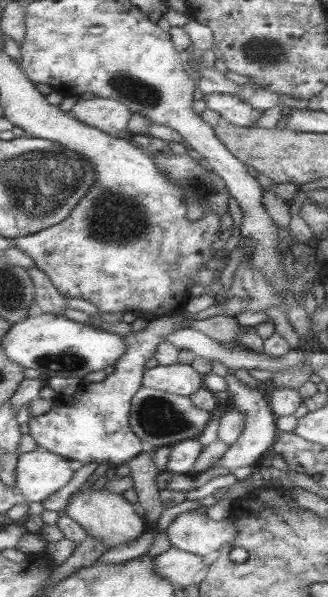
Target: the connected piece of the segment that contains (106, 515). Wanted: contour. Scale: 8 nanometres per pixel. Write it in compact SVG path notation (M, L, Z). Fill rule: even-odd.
M109 484L101 489L81 489L68 500L64 508L64 515L75 521L86 536L100 542L104 548L115 548L127 544L141 536L146 530L146 523L142 516L133 511L133 505L128 503L119 493L112 493Z

